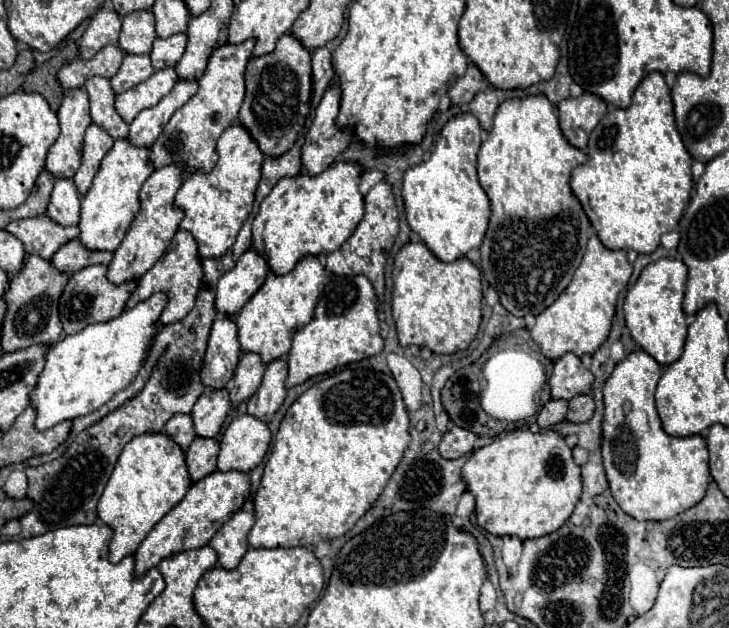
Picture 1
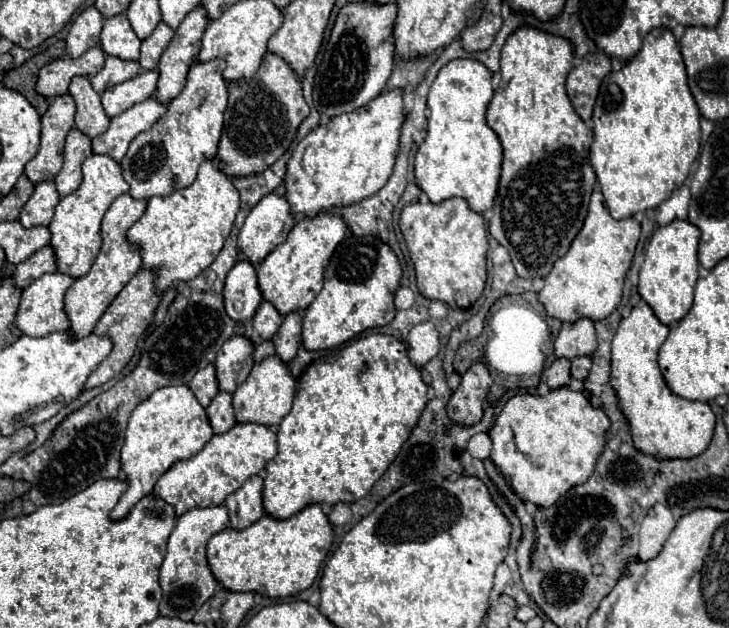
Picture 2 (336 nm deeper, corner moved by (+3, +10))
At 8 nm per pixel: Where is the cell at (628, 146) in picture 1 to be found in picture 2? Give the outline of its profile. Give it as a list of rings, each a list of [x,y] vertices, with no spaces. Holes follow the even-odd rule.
[[[652,29],[646,35],[638,55],[624,63],[620,71],[612,71],[604,77],[594,105],[592,129],[594,143],[590,147],[590,165],[598,177],[606,207],[614,219],[626,219],[636,213],[656,209],[672,195],[672,191],[684,185],[692,163],[698,157],[702,133],[700,111],[688,89],[680,47],[670,29]]]

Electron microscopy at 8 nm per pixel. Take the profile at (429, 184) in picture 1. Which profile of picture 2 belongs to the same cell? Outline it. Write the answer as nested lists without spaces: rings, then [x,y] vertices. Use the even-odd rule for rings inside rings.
[[[454,59],[440,69],[430,87],[428,135],[414,159],[416,185],[428,195],[430,203],[462,197],[476,213],[492,209],[500,179],[502,147],[484,119],[486,107],[494,95],[490,79],[492,73],[478,61]]]

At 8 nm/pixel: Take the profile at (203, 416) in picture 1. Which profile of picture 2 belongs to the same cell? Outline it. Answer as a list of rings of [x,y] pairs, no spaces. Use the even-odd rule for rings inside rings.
[[[232,337],[222,345],[214,361],[220,391],[234,393],[236,387],[246,381],[254,365],[252,351],[254,345],[246,337]]]

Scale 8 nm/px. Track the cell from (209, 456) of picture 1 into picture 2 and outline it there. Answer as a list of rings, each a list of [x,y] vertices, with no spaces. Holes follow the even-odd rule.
[[[220,391],[212,399],[212,403],[206,407],[206,415],[214,433],[226,433],[228,429],[232,429],[232,425],[236,425],[234,409],[232,409],[232,395]]]

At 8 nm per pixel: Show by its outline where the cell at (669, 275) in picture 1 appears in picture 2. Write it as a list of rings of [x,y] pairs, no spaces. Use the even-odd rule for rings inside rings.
[[[672,221],[664,227],[658,227],[646,247],[644,263],[638,277],[638,293],[650,305],[662,325],[678,323],[692,307],[692,293],[700,277],[700,263],[696,257],[698,239],[700,231],[692,223]]]

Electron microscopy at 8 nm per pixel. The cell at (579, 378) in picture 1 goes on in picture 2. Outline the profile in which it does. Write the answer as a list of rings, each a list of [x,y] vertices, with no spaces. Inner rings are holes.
[[[580,319],[572,325],[562,325],[560,335],[554,341],[556,357],[590,357],[596,351],[596,333],[594,333],[594,323],[590,319]]]

